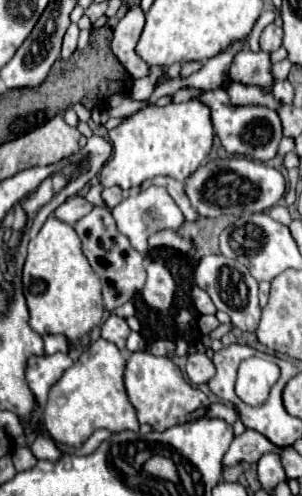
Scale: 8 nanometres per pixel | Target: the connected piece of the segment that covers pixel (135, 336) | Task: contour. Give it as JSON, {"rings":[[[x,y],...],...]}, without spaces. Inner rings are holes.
{"rings":[[[132,331],[127,338],[126,348],[130,352],[145,350],[146,344],[138,332]]]}

